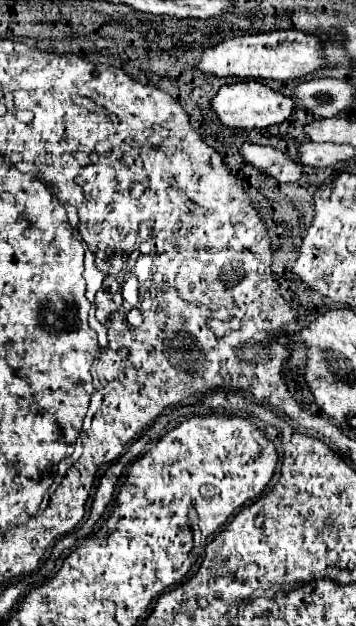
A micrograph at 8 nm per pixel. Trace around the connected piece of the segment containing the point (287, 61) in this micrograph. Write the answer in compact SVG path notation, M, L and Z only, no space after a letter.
M274 30L264 34L242 34L230 40L224 40L212 48L206 48L200 56L196 70L212 76L234 76L242 80L262 80L272 78L280 82L292 82L300 76L312 74L318 68L326 66L326 60L320 52L318 38L298 30Z

